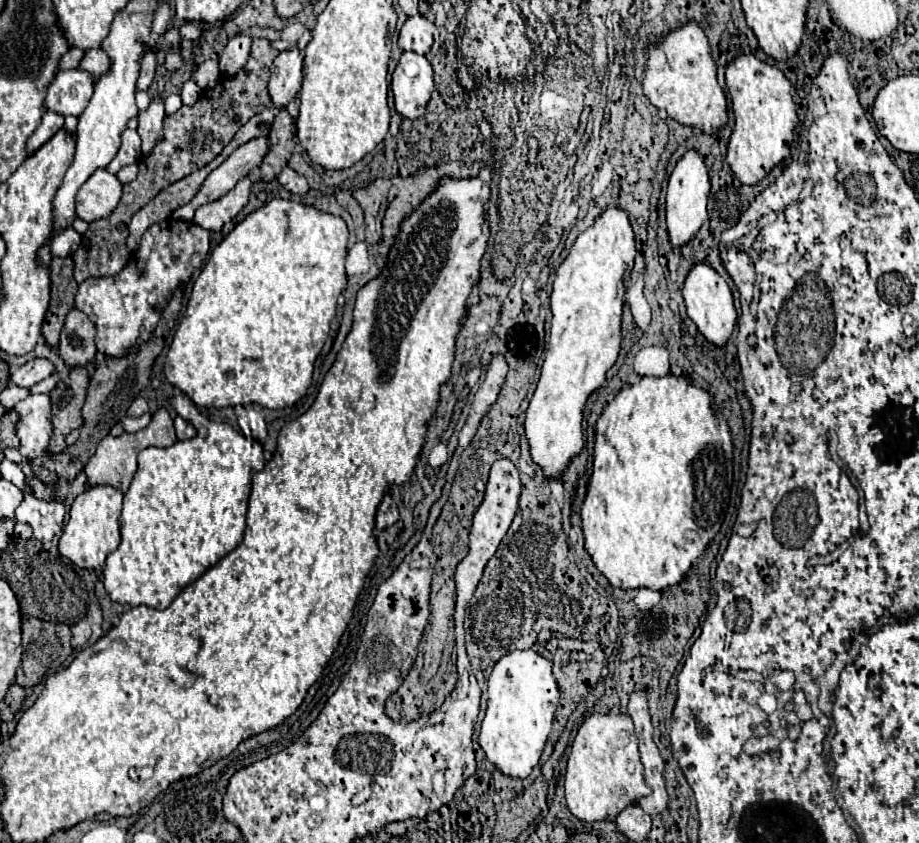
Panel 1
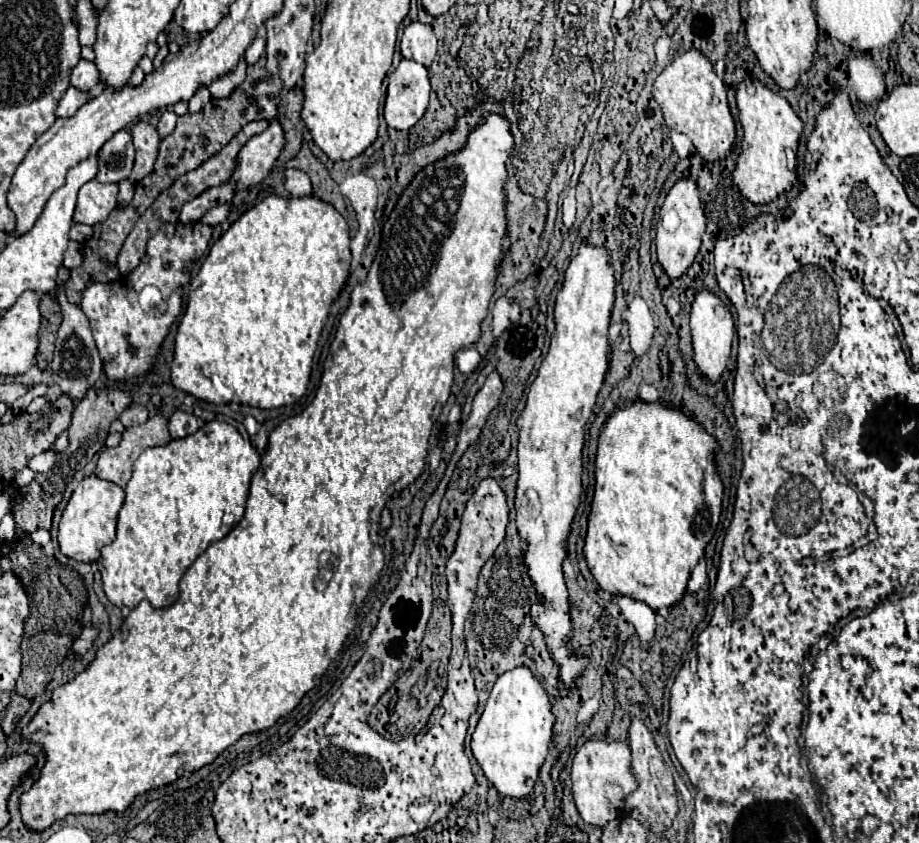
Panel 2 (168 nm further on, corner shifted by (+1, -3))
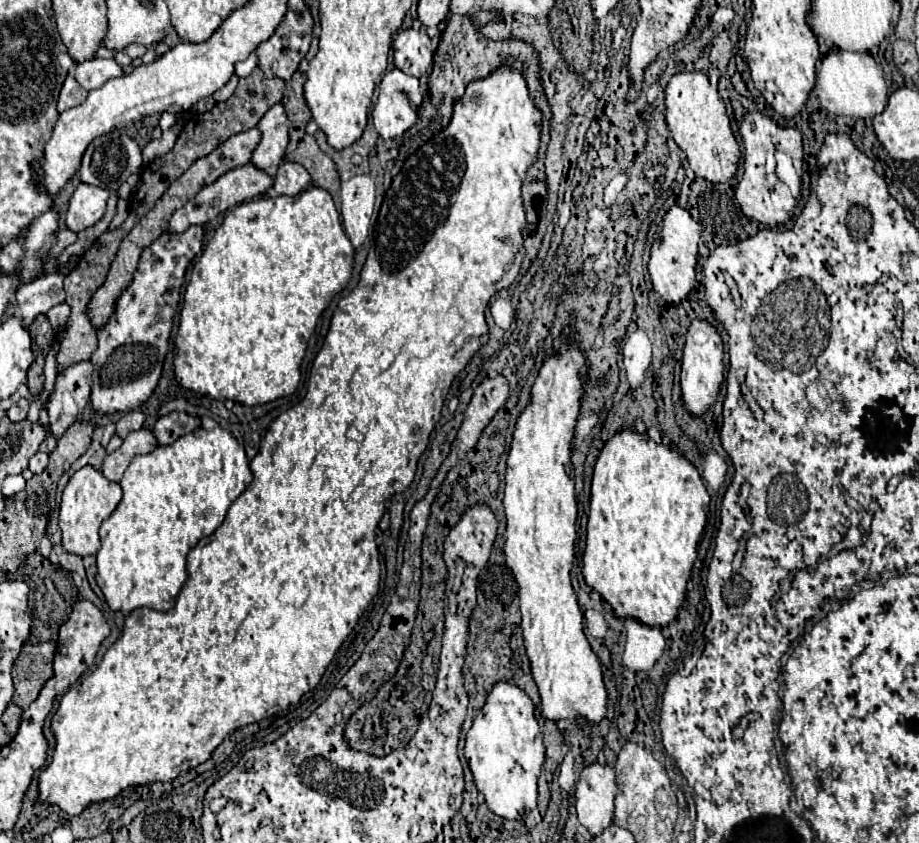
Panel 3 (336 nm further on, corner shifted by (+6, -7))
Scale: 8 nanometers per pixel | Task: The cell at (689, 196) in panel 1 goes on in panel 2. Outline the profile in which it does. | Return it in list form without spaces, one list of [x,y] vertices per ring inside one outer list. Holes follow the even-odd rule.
[[[680,177],[672,189],[668,191],[662,211],[660,211],[660,221],[658,221],[658,233],[656,233],[656,251],[658,251],[658,261],[662,263],[664,271],[676,279],[680,277],[694,261],[698,249],[700,249],[700,239],[706,229],[706,215],[700,203],[700,189],[692,177]],[[672,211],[676,213],[678,221],[674,223]]]

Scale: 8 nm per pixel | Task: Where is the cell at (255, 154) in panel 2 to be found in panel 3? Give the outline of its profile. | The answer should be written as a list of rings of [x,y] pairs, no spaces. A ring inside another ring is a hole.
[[[283,103],[273,105],[259,121],[261,141],[253,151],[253,163],[259,169],[265,169],[271,177],[275,177],[279,163],[283,161],[285,147],[289,143],[289,121],[283,109]]]

